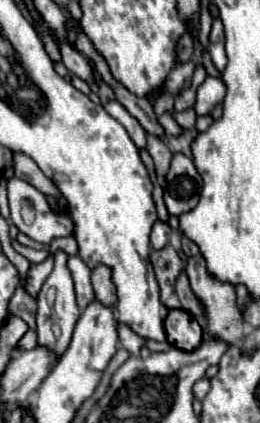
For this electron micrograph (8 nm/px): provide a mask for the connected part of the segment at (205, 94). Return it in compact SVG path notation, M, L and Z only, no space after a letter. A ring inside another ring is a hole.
M206 76L206 80L200 84L200 88L196 92L196 104L194 104L196 114L198 116L210 114L214 110L214 106L224 100L224 94L226 94L224 82L216 76Z

